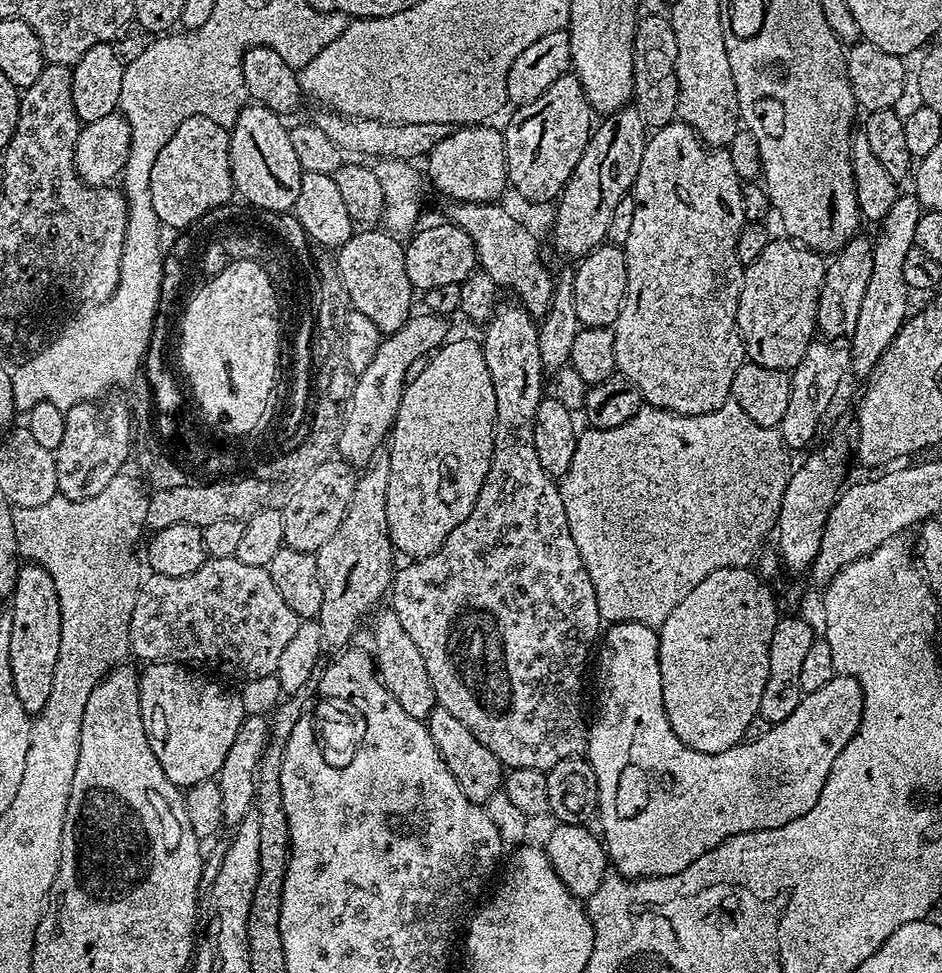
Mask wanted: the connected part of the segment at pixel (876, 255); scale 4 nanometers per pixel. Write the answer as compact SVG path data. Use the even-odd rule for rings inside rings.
M901 194L890 206L886 218L879 221L880 233L872 240L872 257L874 270L870 270L870 282L866 286L866 294L862 298L862 310L858 314L858 326L854 326L854 334L850 338L852 354L851 375L866 378L872 368L882 358L886 346L890 346L898 330L910 315L908 296L910 289L903 278L902 266L905 265L907 252L916 247L914 230L918 230L918 218L922 215L922 205L915 195Z

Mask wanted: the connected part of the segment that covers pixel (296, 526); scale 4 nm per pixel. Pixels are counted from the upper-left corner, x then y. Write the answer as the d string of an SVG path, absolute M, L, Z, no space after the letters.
M343 458L321 460L317 468L311 469L305 475L308 477L297 486L296 493L282 504L284 547L315 554L334 535L334 530L338 530L346 506L350 506L350 494L354 494L357 475L357 469Z

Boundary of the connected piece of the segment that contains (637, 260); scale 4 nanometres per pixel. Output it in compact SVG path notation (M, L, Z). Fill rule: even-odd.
M673 122L655 129L644 141L642 166L638 166L636 183L634 185L636 209L634 210L634 223L630 226L630 238L622 245L624 261L626 262L626 294L620 307L620 313L614 325L616 337L614 350L616 351L616 366L619 375L625 376L640 391L645 405L661 408L674 414L683 416L697 416L710 414L710 410L718 410L732 395L734 374L746 362L744 341L740 338L740 330L736 326L738 314L738 298L744 281L745 265L741 264L736 247L738 234L745 226L744 211L742 210L742 179L736 173L736 164L728 150L717 150L700 139L689 124Z

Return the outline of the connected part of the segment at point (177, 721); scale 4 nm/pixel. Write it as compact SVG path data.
M157 660L145 663L143 668L139 673L140 709L142 722L146 726L146 738L150 742L150 750L154 750L154 758L158 758L158 766L162 766L166 778L170 778L170 782L174 782L181 790L213 779L219 773L222 762L226 762L226 753L230 746L234 746L234 737L237 736L246 715L239 695L223 688L216 680L207 680L200 673L203 671L193 670L186 664Z

